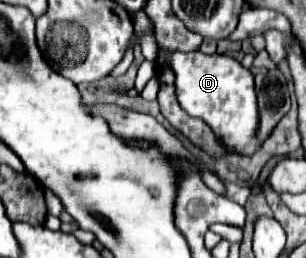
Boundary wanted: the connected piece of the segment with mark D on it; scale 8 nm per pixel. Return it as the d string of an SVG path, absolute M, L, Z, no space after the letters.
M174 52L168 56L170 66L176 74L176 94L180 106L194 118L202 118L212 132L236 154L240 156L252 156L262 142L256 138L258 128L258 108L256 108L256 94L254 94L254 76L250 70L246 70L238 60L224 56L224 54L202 54L202 52Z

